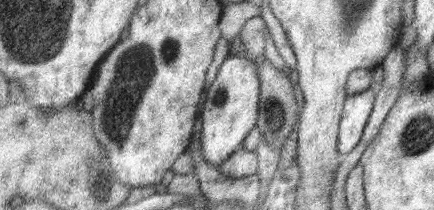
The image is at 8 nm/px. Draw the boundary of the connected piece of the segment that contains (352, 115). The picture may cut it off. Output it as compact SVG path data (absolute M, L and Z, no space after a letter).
M369 89L347 97L339 145L339 151L343 155L354 152L363 141L371 119L371 112L374 111L376 96L375 91Z

